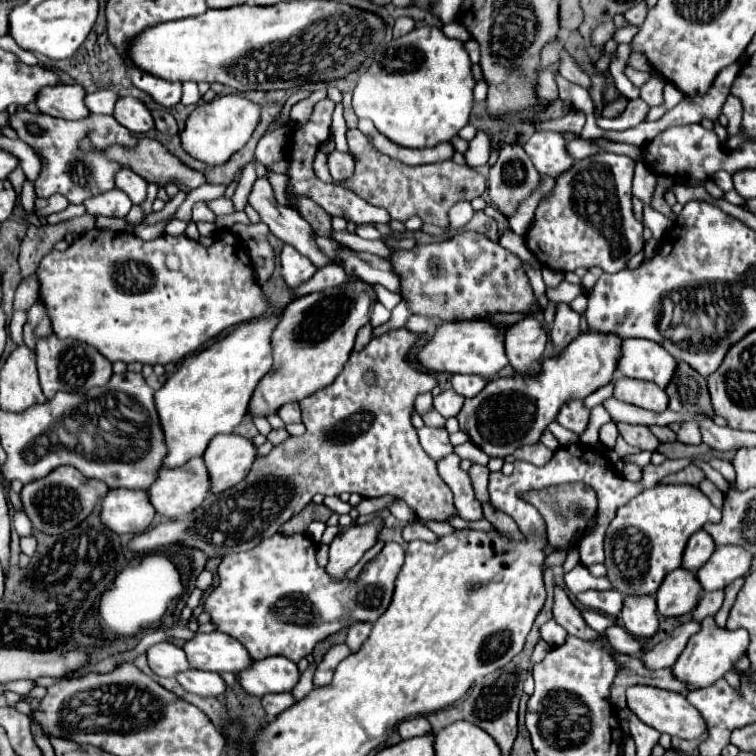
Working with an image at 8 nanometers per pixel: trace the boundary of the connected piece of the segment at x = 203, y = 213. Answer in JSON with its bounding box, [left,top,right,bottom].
[192,203,214,223]

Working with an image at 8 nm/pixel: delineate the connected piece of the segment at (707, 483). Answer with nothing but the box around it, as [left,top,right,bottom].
[698,480,724,509]

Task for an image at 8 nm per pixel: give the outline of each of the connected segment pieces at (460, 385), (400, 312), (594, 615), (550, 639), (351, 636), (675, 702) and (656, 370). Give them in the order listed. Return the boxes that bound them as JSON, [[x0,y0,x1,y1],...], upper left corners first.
[[452,375,486,397],[374,301,412,337],[580,609,614,633],[540,619,568,647],[346,623,372,653],[626,685,706,739],[618,339,678,389]]

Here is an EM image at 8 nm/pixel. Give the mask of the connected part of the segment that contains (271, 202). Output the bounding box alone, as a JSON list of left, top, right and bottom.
[248,177,330,267]

